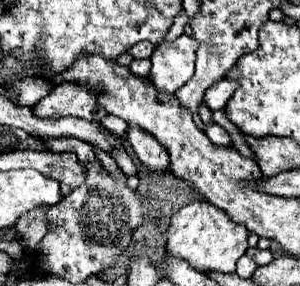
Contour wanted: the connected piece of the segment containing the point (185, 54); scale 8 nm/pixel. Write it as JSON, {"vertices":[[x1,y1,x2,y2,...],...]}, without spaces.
{"vertices":[[180,35,176,41,160,43,154,49,154,55,150,57,150,77,158,91,176,93,186,81,190,81,194,75,194,53,198,45,196,39]]}

